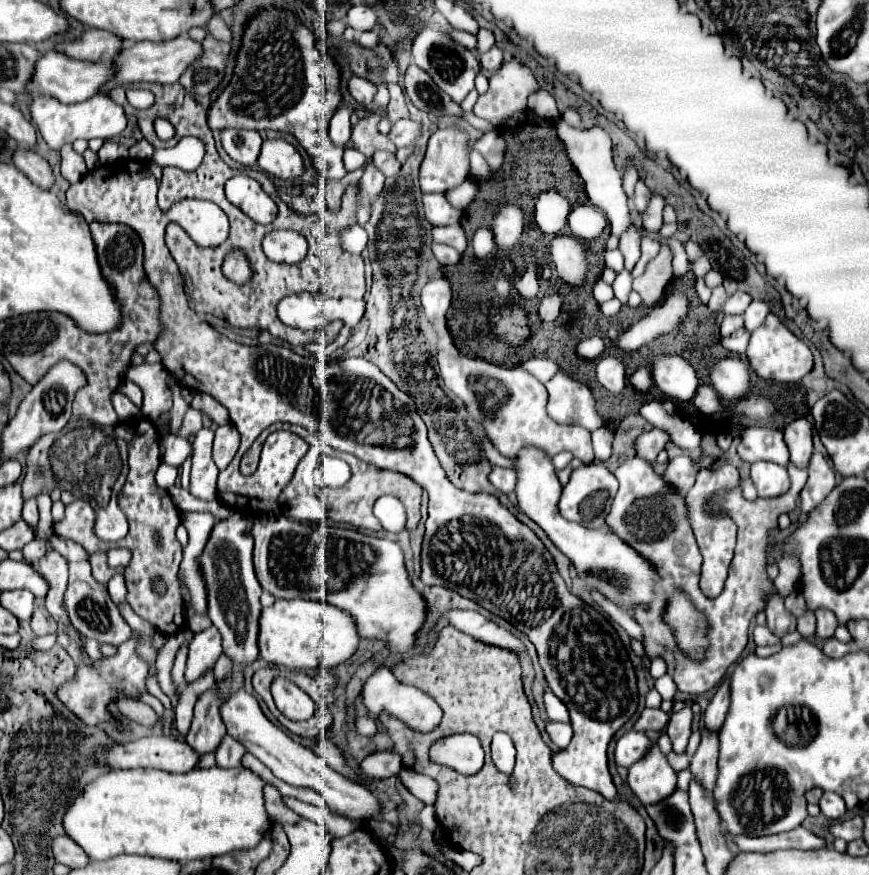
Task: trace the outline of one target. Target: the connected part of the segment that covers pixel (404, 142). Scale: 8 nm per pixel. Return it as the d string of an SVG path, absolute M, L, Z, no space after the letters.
M400 120L396 124L392 124L392 130L388 134L388 138L398 146L408 146L408 144L414 144L416 136L420 132L420 124L414 122L414 120Z

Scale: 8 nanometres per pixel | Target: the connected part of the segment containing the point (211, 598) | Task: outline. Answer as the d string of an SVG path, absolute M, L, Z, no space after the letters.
M236 512L232 518L214 524L210 538L198 558L206 594L208 594L208 618L222 634L224 654L234 666L248 666L256 660L258 646L258 616L260 616L260 594L262 588L256 582L252 566L252 518Z

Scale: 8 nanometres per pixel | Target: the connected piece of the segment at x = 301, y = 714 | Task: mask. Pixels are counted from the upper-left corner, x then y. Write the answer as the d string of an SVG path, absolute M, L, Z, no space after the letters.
M276 678L272 682L272 698L278 710L290 720L308 720L314 716L314 702L294 682Z

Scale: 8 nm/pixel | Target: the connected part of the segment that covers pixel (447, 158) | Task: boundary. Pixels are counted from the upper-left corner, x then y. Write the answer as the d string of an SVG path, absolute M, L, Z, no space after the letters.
M462 128L436 130L420 166L422 192L446 192L468 178L468 134Z

